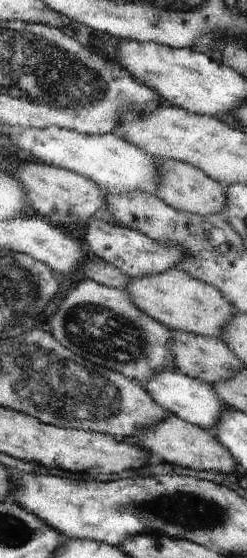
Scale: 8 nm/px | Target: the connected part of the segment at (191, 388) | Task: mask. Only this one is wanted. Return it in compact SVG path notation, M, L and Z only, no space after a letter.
M160 371L153 374L144 384L145 391L170 415L176 415L184 422L194 426L211 430L218 420L219 414L226 409L226 406L216 396L213 386L202 383L178 371Z

